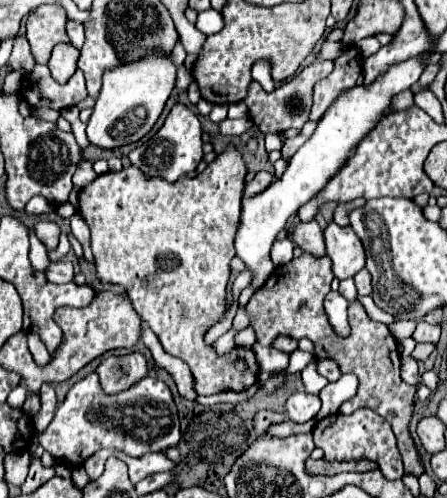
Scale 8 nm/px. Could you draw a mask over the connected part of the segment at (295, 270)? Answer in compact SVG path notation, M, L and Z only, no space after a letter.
M302 253L302 257L292 259L290 263L278 267L272 285L262 285L246 305L246 313L250 315L252 327L256 331L256 341L260 345L270 345L274 337L288 335L294 339L308 337L314 343L314 353L318 359L330 357L338 363L342 373L354 373L358 377L358 393L340 405L338 413L352 413L360 407L368 407L386 419L398 439L398 449L404 461L406 473L420 475L424 471L418 453L414 449L414 441L408 431L408 423L414 409L414 393L416 387L404 383L400 379L400 357L392 353L394 339L390 337L390 363L388 363L388 327L384 323L376 323L368 317L366 309L357 300L349 305L348 320L350 335L340 337L334 327L328 323L328 315L324 311L324 297L330 291L330 283L334 279L330 257L314 257L310 253Z

